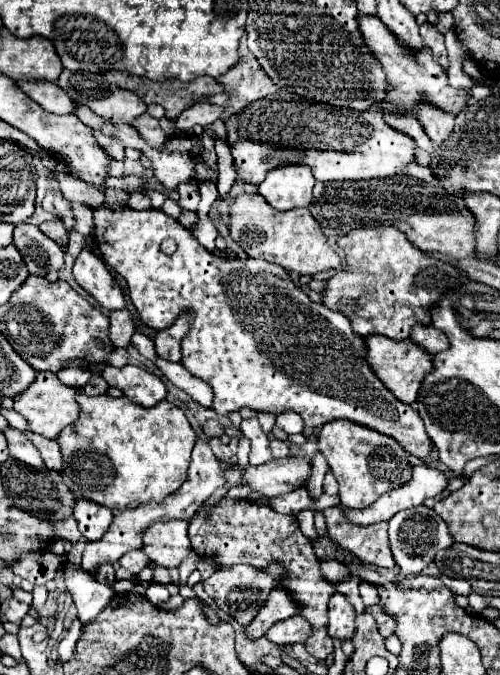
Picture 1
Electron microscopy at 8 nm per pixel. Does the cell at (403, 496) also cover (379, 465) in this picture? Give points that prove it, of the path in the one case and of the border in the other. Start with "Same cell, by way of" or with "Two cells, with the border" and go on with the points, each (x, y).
Two cells, with the border (345, 508), (360, 510), (369, 507), (383, 494), (407, 483), (411, 474), (413, 474), (413, 467)

